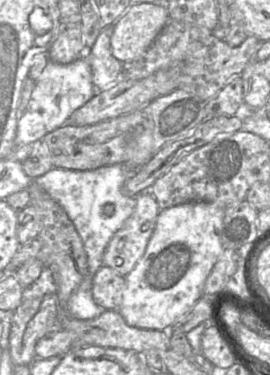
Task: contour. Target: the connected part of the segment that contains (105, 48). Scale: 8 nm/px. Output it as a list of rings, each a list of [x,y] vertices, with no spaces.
[[[117,18],[106,26],[98,35],[91,49],[86,50],[85,57],[92,70],[93,84],[97,90],[103,90],[121,79],[123,63],[115,58],[111,49],[111,35]]]

